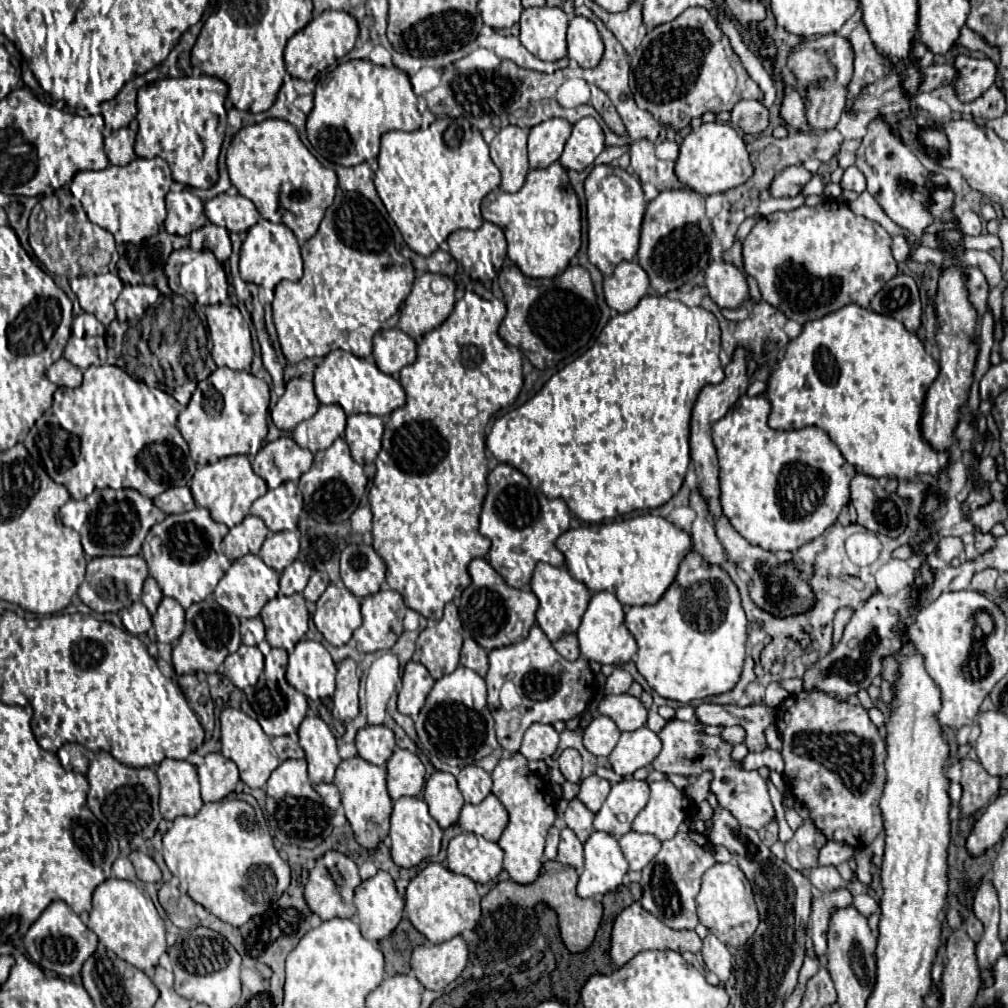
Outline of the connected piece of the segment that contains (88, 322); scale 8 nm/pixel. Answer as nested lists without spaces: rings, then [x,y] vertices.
[[[85,315],[85,333],[87,335],[103,335],[105,327],[93,315]]]

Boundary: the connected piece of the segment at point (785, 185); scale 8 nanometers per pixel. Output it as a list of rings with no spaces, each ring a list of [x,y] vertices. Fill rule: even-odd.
[[[799,165],[783,169],[777,179],[771,181],[771,197],[795,197],[801,193],[805,183],[811,179],[811,173]]]

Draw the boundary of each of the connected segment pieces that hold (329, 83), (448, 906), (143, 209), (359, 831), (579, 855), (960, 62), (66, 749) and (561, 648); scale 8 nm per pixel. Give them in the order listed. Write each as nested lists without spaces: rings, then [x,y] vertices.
[[[353,59],[337,65],[315,87],[315,107],[307,117],[307,139],[311,147],[333,165],[369,163],[379,153],[379,139],[393,129],[415,131],[421,127],[417,95],[409,77],[397,67],[377,67],[371,61]]]
[[[429,863],[411,879],[405,893],[405,915],[413,927],[423,933],[431,943],[445,943],[465,929],[475,929],[481,917],[481,897],[477,885],[459,873],[449,871],[441,863]]]
[[[161,157],[153,159],[133,159],[125,167],[109,165],[101,171],[79,171],[71,181],[71,193],[83,203],[87,217],[113,233],[115,241],[121,243],[141,243],[159,233],[165,221],[165,195],[169,193],[173,179],[167,161]]]
[[[353,757],[353,759],[341,761],[341,765],[337,767],[337,775],[333,779],[333,785],[341,793],[345,817],[351,823],[355,839],[363,849],[375,849],[389,835],[389,817],[391,817],[393,801],[387,795],[383,773],[385,773],[383,767],[371,765],[361,757]]]
[[[571,829],[561,831],[557,861],[565,863],[565,865],[571,865],[577,871],[583,869],[583,843],[577,839],[577,835]]]
[[[957,55],[953,61],[953,67],[957,71],[955,79],[951,81],[951,87],[959,101],[971,103],[979,95],[983,95],[995,81],[995,65],[991,59],[983,57],[967,57]]]
[[[66,743],[57,752],[61,765],[66,770],[85,774],[89,767],[89,759],[84,753],[83,746],[78,743]]]
[[[569,633],[569,635],[561,637],[559,641],[553,643],[553,647],[555,647],[557,653],[559,653],[561,657],[565,657],[567,661],[579,659],[579,641],[577,641],[577,635],[575,635],[575,633]]]

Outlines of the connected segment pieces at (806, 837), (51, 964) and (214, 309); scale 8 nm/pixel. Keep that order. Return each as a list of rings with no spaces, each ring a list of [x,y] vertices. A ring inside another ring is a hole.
[[[795,803],[795,809],[799,809],[803,817],[803,825],[795,831],[793,839],[785,843],[785,861],[795,871],[805,871],[819,867],[819,847],[827,843],[827,837],[823,835],[823,831],[819,831],[819,827],[815,827],[811,813],[807,811],[807,807],[803,807],[803,803]]]
[[[53,901],[41,917],[29,927],[25,933],[25,949],[29,957],[45,971],[57,973],[61,977],[77,977],[81,973],[83,963],[95,953],[97,949],[97,935],[85,927],[79,915],[63,901]]]
[[[209,305],[207,327],[213,341],[213,361],[217,367],[249,371],[254,349],[249,325],[235,305]]]

